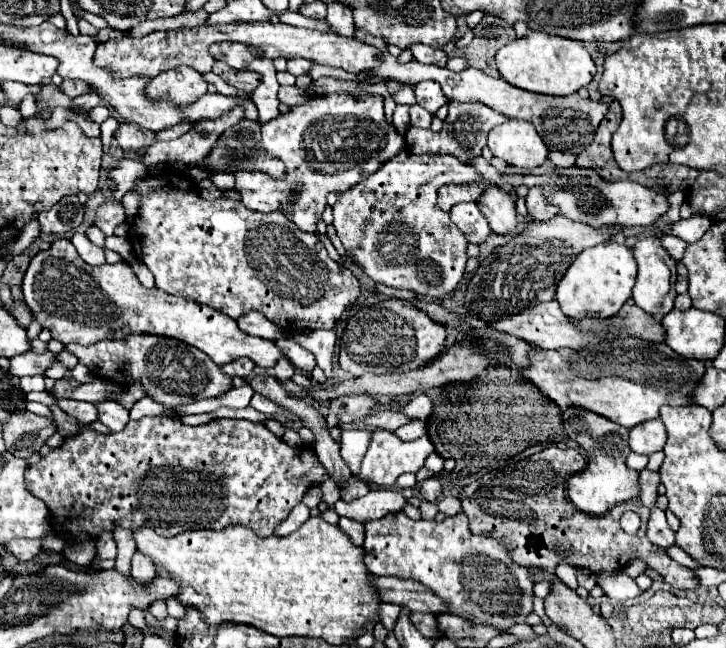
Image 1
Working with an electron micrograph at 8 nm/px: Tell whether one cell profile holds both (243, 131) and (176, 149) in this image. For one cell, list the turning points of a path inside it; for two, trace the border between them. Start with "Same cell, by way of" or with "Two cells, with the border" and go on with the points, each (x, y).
Two cells, with the border (196, 166), (197, 163), (202, 162), (204, 158), (208, 157), (212, 146), (228, 128), (235, 126), (240, 120), (245, 119)

